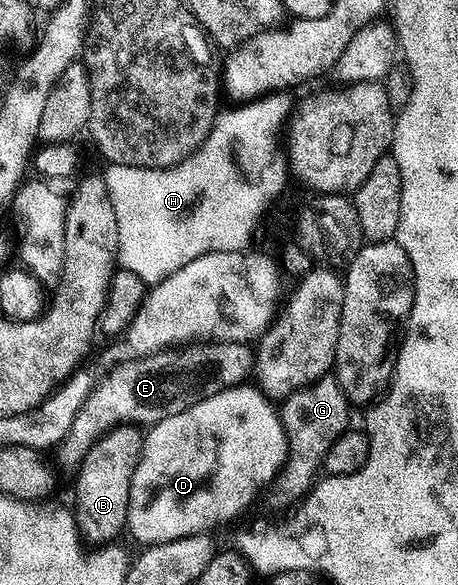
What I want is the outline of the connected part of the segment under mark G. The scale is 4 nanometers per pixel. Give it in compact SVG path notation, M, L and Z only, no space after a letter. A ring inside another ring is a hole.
M332 376L319 378L316 382L295 390L293 394L279 403L280 422L288 438L288 457L278 476L278 481L271 487L274 505L291 507L308 493L321 469L330 444L338 440L343 430L349 429L348 410L350 411L348 397Z

